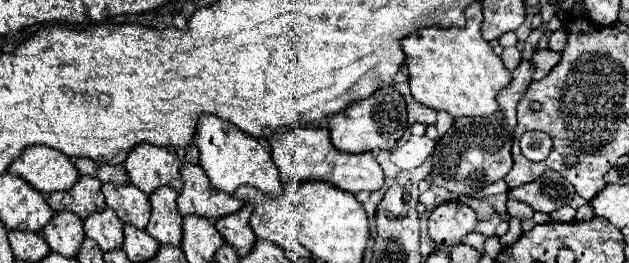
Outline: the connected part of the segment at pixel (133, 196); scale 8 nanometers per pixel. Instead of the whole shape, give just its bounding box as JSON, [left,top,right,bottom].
[101,184,151,228]

